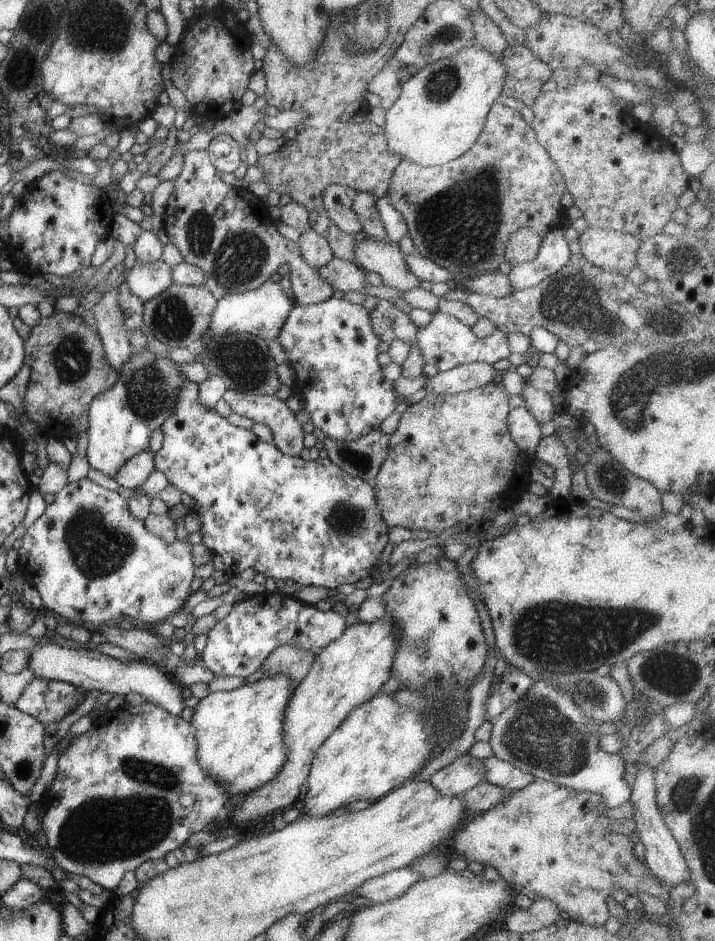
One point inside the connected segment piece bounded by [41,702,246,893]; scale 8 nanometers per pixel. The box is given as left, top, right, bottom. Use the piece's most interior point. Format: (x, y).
(114, 805)

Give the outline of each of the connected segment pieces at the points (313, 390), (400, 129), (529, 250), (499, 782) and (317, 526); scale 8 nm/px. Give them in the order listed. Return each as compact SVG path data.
M330 297L317 305L295 305L287 314L276 338L288 357L288 365L296 373L293 390L303 398L304 410L310 413L315 428L320 428L330 439L357 441L371 430L378 429L387 416L394 413L399 401L393 382L382 374L378 363L380 339L374 334L369 312L344 298Z
M474 44L452 58L442 59L424 67L401 88L400 98L386 111L384 132L388 150L402 159L435 167L453 161L468 152L485 127L485 122L494 102L502 97L507 70L501 59Z
M520 229L512 233L505 250L505 261L515 267L519 263L534 260L543 238L530 229Z
M496 757L482 760L484 766L483 780L490 784L517 791L536 780L530 773L518 770L510 763Z
M188 379L180 386L176 404L173 406L173 413L162 423L160 430L163 432L163 445L160 450L153 453L155 468L163 472L174 487L181 492L186 492L194 500L193 512L198 514L200 520L201 543L208 550L211 550L214 556L217 554L222 556L228 575L237 576L244 572L246 568L252 568L257 574L264 574L266 577L271 576L283 582L285 580L294 580L298 584L307 587L322 587L331 590L333 593L341 584L355 584L362 578L366 578L366 576L372 576L371 572L376 569L380 558L382 558L382 550L388 544L390 527L382 518L381 508L378 506L375 495L375 488L371 482L350 476L329 458L306 461L302 457L283 455L274 442L266 443L258 439L251 429L234 426L226 418L219 415L215 408L209 409L205 407L199 399L198 384Z

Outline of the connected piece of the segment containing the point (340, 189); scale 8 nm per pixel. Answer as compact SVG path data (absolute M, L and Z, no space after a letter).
M330 185L323 192L323 205L328 218L342 232L361 236L361 224L357 214L352 210L356 191L340 185Z

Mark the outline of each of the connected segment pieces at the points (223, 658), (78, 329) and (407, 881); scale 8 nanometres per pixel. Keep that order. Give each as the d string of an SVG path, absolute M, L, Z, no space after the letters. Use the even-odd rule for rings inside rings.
M273 592L247 596L234 603L228 616L216 623L207 634L207 644L198 655L215 676L246 678L262 669L267 656L282 645L294 645L318 653L346 630L345 618L334 611L323 612L296 600L290 593Z
M56 311L49 317L41 317L40 322L31 328L28 340L24 344L25 364L31 370L30 384L23 396L25 418L34 423L48 437L76 440L81 432L88 430L88 409L90 403L103 392L116 384L118 373L108 364L101 338L91 330L80 317L80 313L63 313Z
M410 868L394 869L390 872L372 877L353 890L354 896L368 898L375 905L398 898L414 883L422 880L417 872Z

